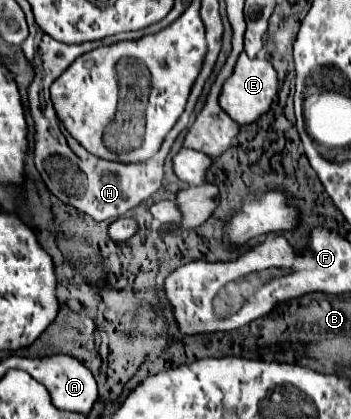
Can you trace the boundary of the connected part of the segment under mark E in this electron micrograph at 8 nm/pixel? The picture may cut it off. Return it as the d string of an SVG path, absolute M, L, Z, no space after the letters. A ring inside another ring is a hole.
M241 53L233 75L223 85L219 105L239 125L247 125L247 123L257 121L261 115L265 115L271 109L277 91L279 91L279 77L277 77L277 71L273 69L271 61L267 61L267 59L249 59L245 53Z

